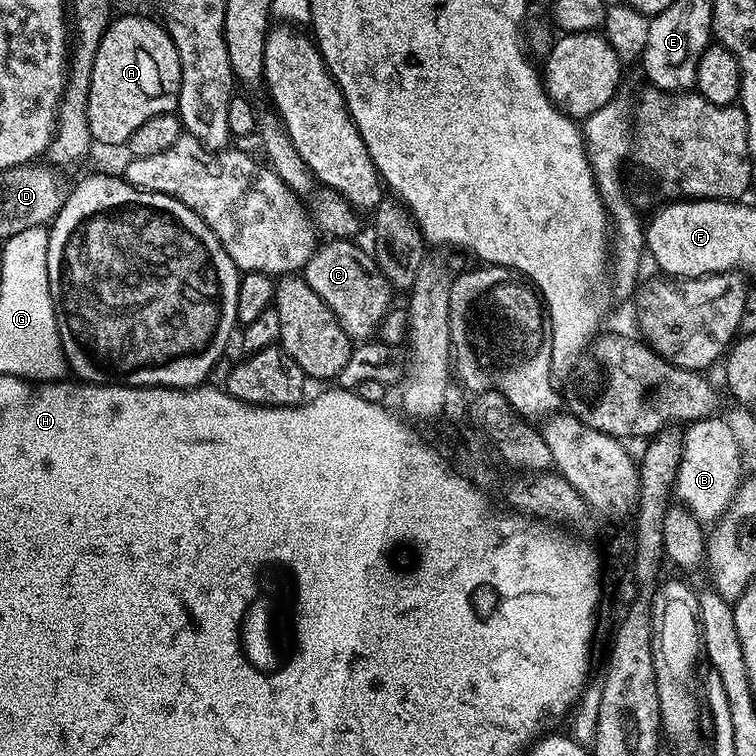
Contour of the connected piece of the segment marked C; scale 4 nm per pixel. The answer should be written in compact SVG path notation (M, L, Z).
M328 238L317 247L316 253L302 269L304 281L330 306L334 318L346 330L349 340L367 341L377 335L379 326L393 307L393 291L377 271L376 261L355 244L352 238Z

